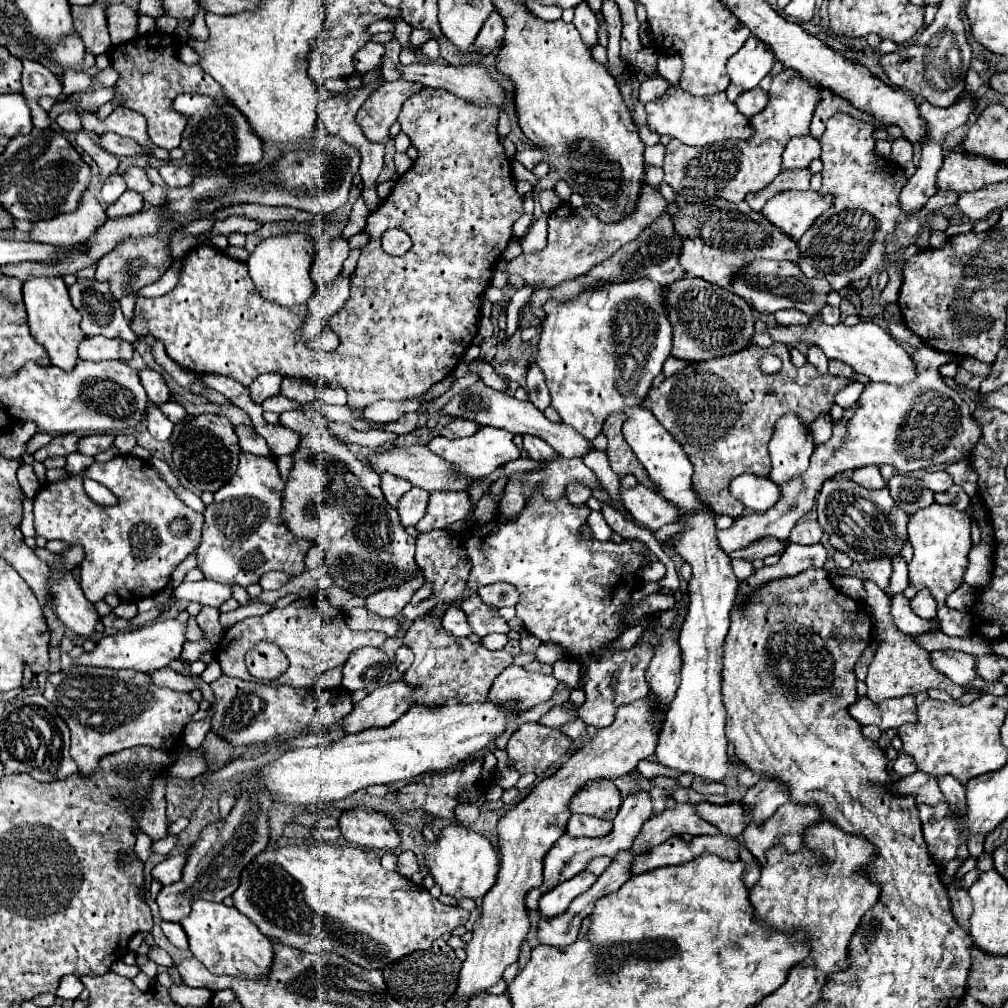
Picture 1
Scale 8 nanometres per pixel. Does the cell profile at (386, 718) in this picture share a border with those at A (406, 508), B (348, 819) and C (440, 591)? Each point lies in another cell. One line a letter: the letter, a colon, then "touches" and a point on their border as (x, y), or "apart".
A: apart
B: apart
C: apart

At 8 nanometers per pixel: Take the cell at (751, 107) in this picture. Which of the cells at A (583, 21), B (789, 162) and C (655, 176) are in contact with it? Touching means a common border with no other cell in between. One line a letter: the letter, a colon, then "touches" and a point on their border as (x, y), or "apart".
A: apart
B: apart
C: apart

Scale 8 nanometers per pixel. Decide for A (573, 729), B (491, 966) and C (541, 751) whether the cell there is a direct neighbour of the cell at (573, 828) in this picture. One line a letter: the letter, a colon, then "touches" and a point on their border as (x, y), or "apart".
A: apart
B: touches (566, 823)
C: apart

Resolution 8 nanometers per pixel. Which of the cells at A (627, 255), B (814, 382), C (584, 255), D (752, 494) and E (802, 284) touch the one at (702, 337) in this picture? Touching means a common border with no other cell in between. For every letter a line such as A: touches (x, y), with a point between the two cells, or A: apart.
A: touches (677, 280)
B: touches (721, 356)
C: apart
D: apart
E: touches (744, 300)

